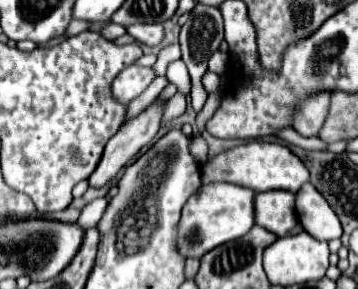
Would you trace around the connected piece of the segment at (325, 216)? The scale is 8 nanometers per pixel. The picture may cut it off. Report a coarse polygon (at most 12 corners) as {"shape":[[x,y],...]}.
{"shape":[[310,183],[296,195],[304,231],[342,237],[338,215]]}

